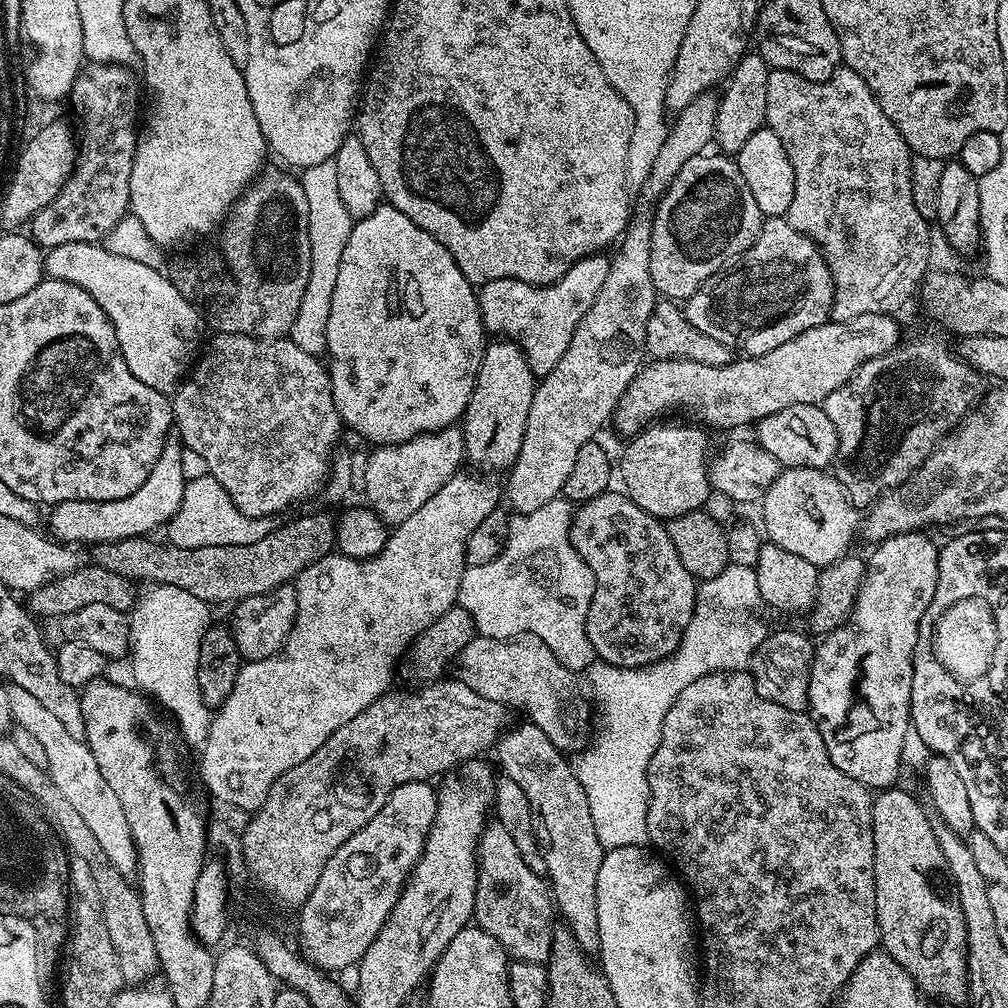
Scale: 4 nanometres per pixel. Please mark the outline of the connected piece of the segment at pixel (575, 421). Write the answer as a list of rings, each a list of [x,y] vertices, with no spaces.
[[[644,204],[638,205],[637,208],[635,205],[634,212],[635,215],[629,219],[628,227],[618,241],[616,257],[611,257],[606,283],[602,285],[602,290],[598,290],[594,306],[590,306],[590,310],[586,310],[586,318],[578,322],[578,330],[574,330],[574,338],[570,338],[570,346],[566,346],[566,354],[562,354],[558,366],[554,366],[550,374],[539,377],[534,390],[534,402],[530,402],[530,418],[526,418],[522,450],[518,450],[518,458],[506,472],[506,504],[513,513],[523,514],[539,510],[546,506],[546,502],[557,499],[563,493],[566,478],[572,471],[578,450],[582,450],[584,444],[593,443],[597,439],[596,431],[607,420],[609,423],[613,419],[622,394],[642,367],[646,356],[646,322],[650,322],[650,310],[654,310],[658,293],[654,282],[650,282],[650,208]]]

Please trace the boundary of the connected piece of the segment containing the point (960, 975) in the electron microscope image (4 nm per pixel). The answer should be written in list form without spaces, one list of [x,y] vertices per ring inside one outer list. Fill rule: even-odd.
[[[893,786],[880,791],[877,791],[872,798],[872,829],[874,830],[874,886],[876,887],[876,917],[878,918],[878,926],[880,927],[880,942],[879,947],[887,952],[890,958],[894,958],[894,962],[898,962],[898,966],[902,966],[902,970],[906,970],[906,974],[910,974],[910,978],[916,983],[917,988],[924,993],[925,996],[931,998],[933,1001],[939,1002],[941,1000],[944,1004],[964,1004],[968,999],[968,947],[966,946],[966,924],[960,913],[960,905],[948,900],[944,896],[939,896],[936,893],[936,888],[932,885],[932,880],[928,875],[931,872],[941,871],[944,868],[944,859],[942,858],[942,850],[938,850],[938,842],[934,838],[934,830],[932,829],[933,819],[925,808],[915,800],[908,792],[903,792],[900,786]],[[926,930],[932,930],[930,944],[926,944]],[[930,958],[946,958],[950,970],[952,970],[952,978],[948,976],[934,976],[930,974]]]

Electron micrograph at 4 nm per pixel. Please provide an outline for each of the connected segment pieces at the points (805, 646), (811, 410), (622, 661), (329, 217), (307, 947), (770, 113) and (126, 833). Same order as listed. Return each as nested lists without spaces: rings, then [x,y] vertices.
[[[780,628],[777,632],[769,631],[764,641],[754,650],[750,671],[754,686],[766,702],[778,702],[786,710],[805,711],[808,708],[808,687],[812,669],[813,641],[808,641],[800,632],[792,628]]]
[[[799,404],[786,406],[778,414],[770,414],[755,425],[755,439],[784,468],[823,468],[827,469],[836,459],[838,434],[834,422],[825,414],[819,404]]]
[[[609,490],[583,501],[573,511],[572,529],[568,533],[572,539],[574,550],[578,550],[582,562],[586,562],[586,566],[590,566],[590,570],[594,574],[596,585],[594,586],[594,598],[590,602],[590,610],[588,611],[586,634],[590,638],[590,646],[594,646],[597,657],[603,663],[613,664],[619,668],[641,668],[647,664],[665,660],[682,642],[682,634],[686,630],[686,626],[690,626],[692,617],[697,615],[698,612],[698,601],[696,598],[698,581],[696,577],[690,574],[690,570],[686,570],[686,566],[682,566],[682,558],[678,558],[678,550],[674,550],[674,542],[670,542],[670,534],[667,527],[657,520],[656,517],[646,514],[646,510],[639,508],[623,491],[617,490],[615,492],[615,490]]]
[[[332,159],[303,169],[298,179],[303,193],[306,194],[306,206],[310,206],[310,282],[306,282],[302,306],[298,306],[298,318],[294,318],[290,338],[294,346],[306,350],[306,354],[323,357],[328,351],[326,318],[330,318],[330,298],[334,298],[334,285],[338,283],[342,250],[346,250],[346,241],[350,239],[354,221],[350,210],[342,206],[342,197],[338,195],[338,173],[334,171]]]
[[[422,780],[406,782],[406,786],[398,786],[398,790],[390,794],[386,806],[382,806],[382,810],[378,810],[378,814],[374,814],[374,818],[370,818],[370,822],[366,822],[366,826],[362,826],[358,834],[351,836],[332,855],[330,862],[326,862],[322,874],[318,877],[318,886],[314,886],[310,898],[306,898],[306,902],[298,910],[298,948],[308,963],[329,974],[340,974],[336,972],[359,965],[362,954],[370,950],[370,944],[374,942],[374,938],[378,938],[386,918],[390,918],[400,892],[412,874],[412,868],[424,852],[424,843],[430,834],[435,813],[436,788]]]
[[[842,66],[826,82],[810,82],[790,70],[771,69],[766,82],[766,127],[778,134],[782,147],[786,149],[786,158],[790,158],[794,166],[794,198],[790,201],[786,219],[790,226],[794,226],[794,230],[798,230],[816,244],[832,275],[834,298],[831,319],[846,322],[862,314],[895,313],[899,304],[906,303],[911,296],[913,299],[921,280],[929,271],[927,259],[931,238],[929,221],[924,220],[922,214],[918,214],[918,206],[914,206],[914,194],[910,194],[910,162],[914,153],[906,146],[902,134],[898,134],[898,126],[894,126],[894,122],[890,122],[890,118],[882,114],[882,106],[878,106],[876,95],[872,93],[870,86],[866,86],[866,82],[862,82],[862,78],[854,74],[854,70]]]
[[[8,684],[7,701],[10,702],[10,714],[15,725],[20,725],[35,736],[47,753],[49,768],[48,777],[62,790],[62,795],[74,805],[74,811],[86,821],[86,826],[94,834],[98,846],[106,858],[110,858],[110,866],[127,878],[137,875],[136,847],[130,834],[130,822],[126,822],[126,810],[122,810],[122,802],[118,802],[118,794],[110,790],[106,778],[102,778],[102,770],[98,762],[94,762],[94,754],[84,740],[73,738],[62,726],[62,722],[51,710],[46,710],[38,698],[32,697],[20,686]]]

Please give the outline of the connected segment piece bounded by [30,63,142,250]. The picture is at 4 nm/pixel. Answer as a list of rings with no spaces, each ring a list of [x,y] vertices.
[[[89,63],[80,69],[70,93],[70,101],[80,115],[80,124],[84,129],[78,132],[78,151],[76,164],[60,193],[49,204],[42,206],[38,214],[30,221],[30,235],[41,249],[62,246],[70,242],[98,244],[107,241],[108,236],[118,226],[123,216],[130,212],[130,170],[136,153],[138,139],[138,120],[136,124],[136,106],[141,105],[142,88],[133,69],[117,64]]]

